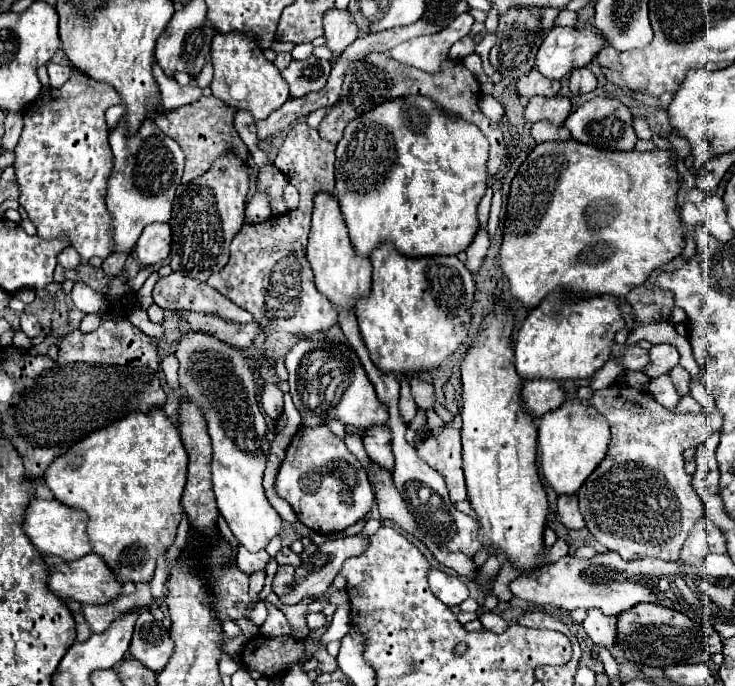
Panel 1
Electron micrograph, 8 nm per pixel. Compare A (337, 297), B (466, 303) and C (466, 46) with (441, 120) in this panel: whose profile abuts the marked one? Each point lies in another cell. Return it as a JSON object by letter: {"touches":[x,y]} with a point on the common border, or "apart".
{"A":{"touches":[347,229]},"B":{"touches":[409,256]},"C":"apart"}

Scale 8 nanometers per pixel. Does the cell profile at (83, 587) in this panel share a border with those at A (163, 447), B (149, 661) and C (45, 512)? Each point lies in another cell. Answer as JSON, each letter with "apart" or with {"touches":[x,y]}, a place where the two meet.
{"A":{"touches":[108,567]},"B":"apart","C":{"touches":[79,558]}}

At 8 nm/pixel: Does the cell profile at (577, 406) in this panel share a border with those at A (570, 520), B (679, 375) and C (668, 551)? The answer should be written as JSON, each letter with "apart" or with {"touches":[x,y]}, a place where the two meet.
{"A":{"touches":[567,493]},"B":"apart","C":{"touches":[608,443]}}

